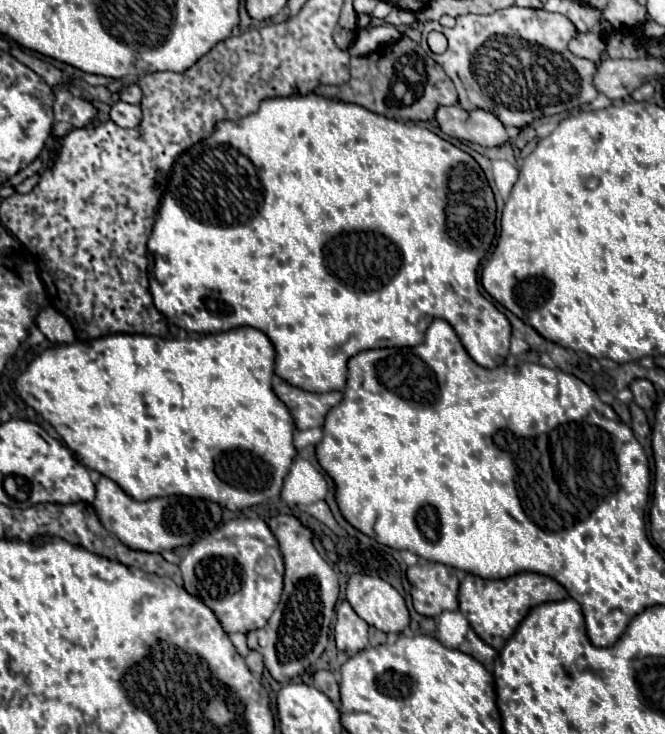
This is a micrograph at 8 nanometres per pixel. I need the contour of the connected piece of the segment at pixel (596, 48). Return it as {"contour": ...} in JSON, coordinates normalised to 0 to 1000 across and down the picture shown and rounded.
{"contour":[[[893,44],[866,46],[866,52],[860,52],[860,57],[854,60],[854,68],[869,79],[881,79],[899,86],[911,68],[911,54],[905,46],[893,46]]]}

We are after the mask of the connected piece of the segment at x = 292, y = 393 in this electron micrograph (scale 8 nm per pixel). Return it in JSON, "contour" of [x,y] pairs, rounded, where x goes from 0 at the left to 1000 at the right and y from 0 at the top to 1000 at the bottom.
{"contour":[[[412,518],[412,534],[439,561],[448,586],[484,580],[493,559],[502,556],[505,550],[511,550],[517,542],[514,534],[472,537],[472,534],[460,534],[454,529],[436,526],[430,520],[421,520],[421,518]]]}

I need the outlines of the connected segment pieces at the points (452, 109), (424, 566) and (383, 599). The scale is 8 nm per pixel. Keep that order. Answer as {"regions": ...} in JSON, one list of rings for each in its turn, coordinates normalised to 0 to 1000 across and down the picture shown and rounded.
{"regions":[[[[662,144],[656,150],[662,177],[689,191],[704,191],[725,199],[752,199],[764,191],[755,166],[731,150],[698,150],[695,144]]],[[[629,763],[629,768],[623,768],[611,777],[611,787],[620,798],[617,809],[620,809],[626,834],[653,842],[653,839],[665,837],[668,831],[689,831],[689,815],[686,815],[689,812],[689,787],[686,787],[686,777],[680,771]]],[[[529,785],[520,798],[520,817],[547,847],[577,864],[602,864],[617,850],[617,837],[608,815],[595,801],[568,785]]]]}

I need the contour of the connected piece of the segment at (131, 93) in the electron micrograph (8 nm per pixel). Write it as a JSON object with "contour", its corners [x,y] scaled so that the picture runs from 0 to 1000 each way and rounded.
{"contour":[[[205,112],[192,114],[183,125],[180,125],[180,136],[183,139],[192,139],[192,142],[211,142],[211,134],[214,134],[214,123]]]}

